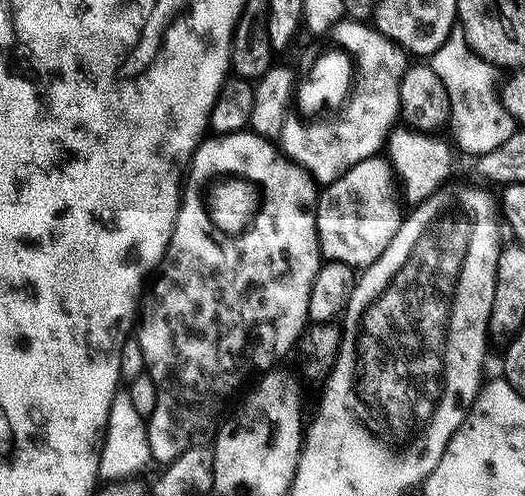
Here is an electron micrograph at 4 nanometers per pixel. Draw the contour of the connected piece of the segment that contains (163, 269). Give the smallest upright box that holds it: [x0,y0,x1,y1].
[135,131,323,463]

